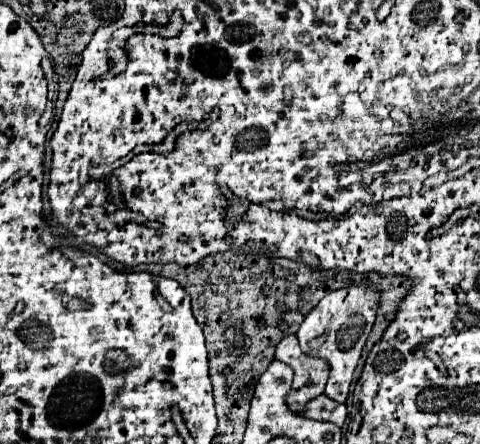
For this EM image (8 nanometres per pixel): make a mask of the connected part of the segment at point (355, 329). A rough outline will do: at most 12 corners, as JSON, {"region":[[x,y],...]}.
{"region":[[379,288],[333,290],[297,332],[327,360],[325,394],[347,400],[377,316]]}

